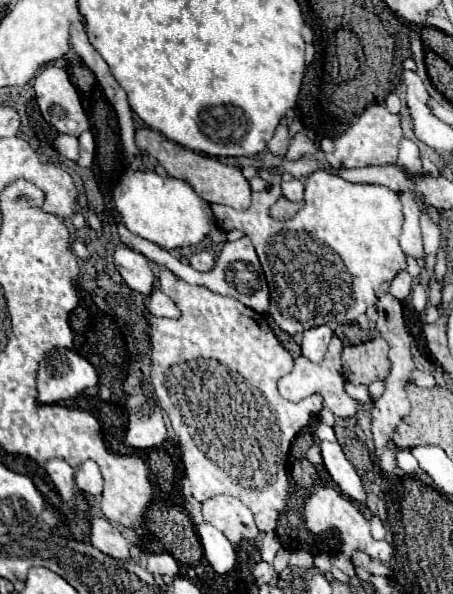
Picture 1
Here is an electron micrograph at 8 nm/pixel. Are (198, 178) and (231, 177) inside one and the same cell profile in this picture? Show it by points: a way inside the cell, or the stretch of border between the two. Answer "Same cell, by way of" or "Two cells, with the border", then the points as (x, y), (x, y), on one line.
Same cell, by way of (197, 180)

